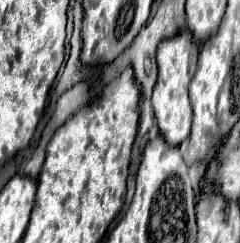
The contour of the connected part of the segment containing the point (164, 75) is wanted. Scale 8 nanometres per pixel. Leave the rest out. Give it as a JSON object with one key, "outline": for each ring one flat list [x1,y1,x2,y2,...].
{"outline":[[183,30,177,36,163,40,157,48,159,76,157,76,151,104,155,110,155,118,157,118,157,126,161,130,161,136,171,146,179,146,189,136,189,130,191,130,191,104,189,104,187,88,189,88,189,82,195,74,197,54,199,54,199,44,193,40,189,30]]}

